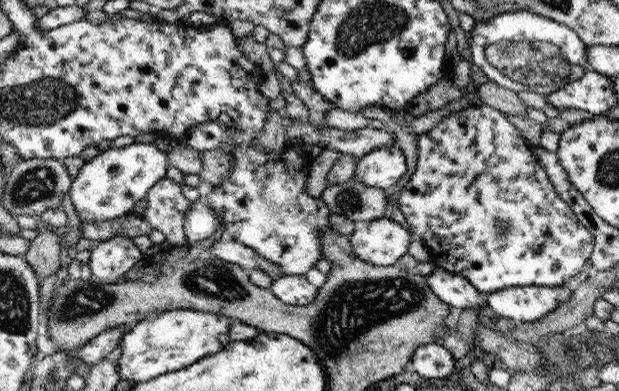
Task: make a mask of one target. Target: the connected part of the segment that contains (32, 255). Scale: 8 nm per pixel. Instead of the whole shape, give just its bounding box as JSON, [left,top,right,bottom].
[24,226,62,280]

